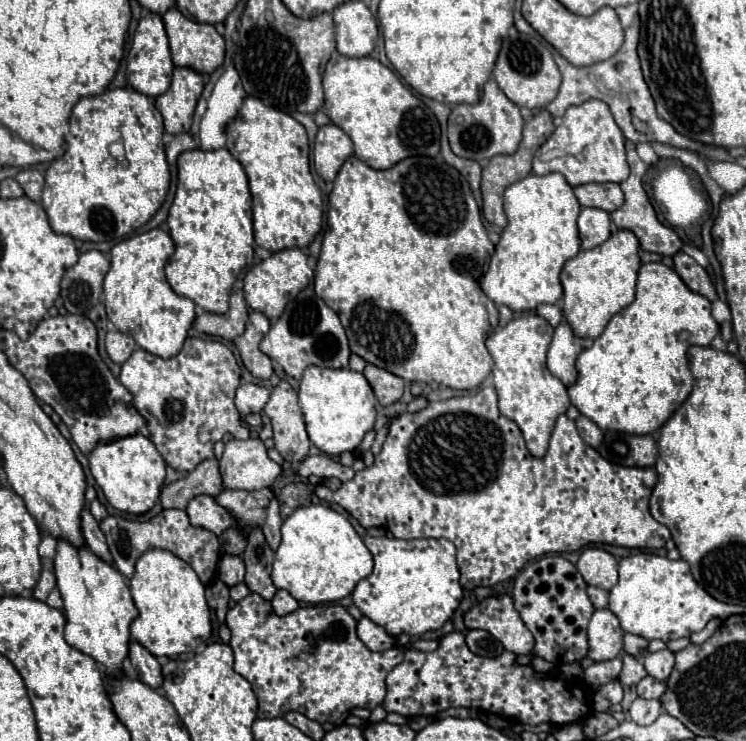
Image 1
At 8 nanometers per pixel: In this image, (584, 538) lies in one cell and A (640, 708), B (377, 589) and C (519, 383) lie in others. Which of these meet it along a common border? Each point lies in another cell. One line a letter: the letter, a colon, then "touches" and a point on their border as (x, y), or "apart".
A: apart
B: touches (443, 538)
C: touches (520, 428)

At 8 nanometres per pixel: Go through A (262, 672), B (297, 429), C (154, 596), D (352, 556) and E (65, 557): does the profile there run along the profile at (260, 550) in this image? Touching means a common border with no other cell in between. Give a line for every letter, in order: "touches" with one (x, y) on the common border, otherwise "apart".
A: touches (261, 596)
B: apart
C: apart
D: touches (271, 572)
E: apart

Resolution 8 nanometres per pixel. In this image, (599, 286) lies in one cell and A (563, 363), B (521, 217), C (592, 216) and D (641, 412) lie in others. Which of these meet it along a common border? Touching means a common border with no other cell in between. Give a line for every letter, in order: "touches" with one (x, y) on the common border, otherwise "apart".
A: touches (573, 331)
B: touches (559, 276)
C: touches (596, 246)
D: touches (624, 306)

